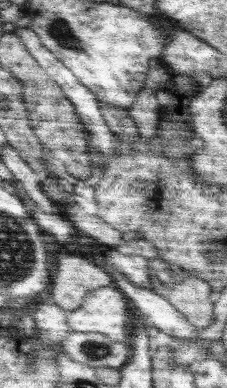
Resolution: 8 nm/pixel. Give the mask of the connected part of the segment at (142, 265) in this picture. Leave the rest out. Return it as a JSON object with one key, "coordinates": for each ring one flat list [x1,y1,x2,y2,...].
{"coordinates":[[115,248,108,249,106,264,112,266,116,272,124,274,124,277,132,284,153,291,150,285,150,274,148,269,148,258,140,255,122,255]]}

